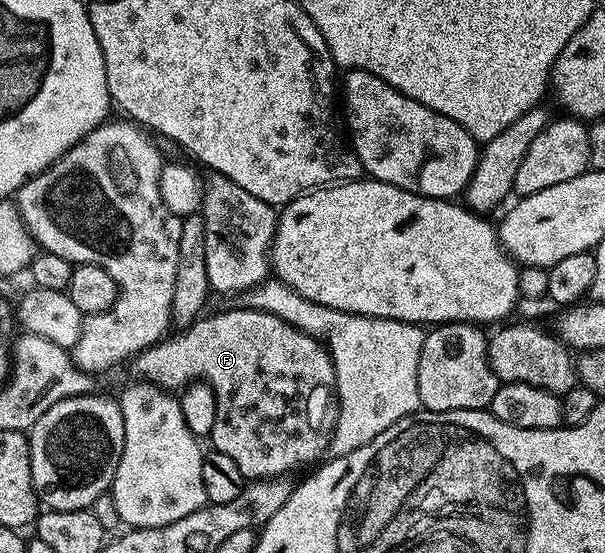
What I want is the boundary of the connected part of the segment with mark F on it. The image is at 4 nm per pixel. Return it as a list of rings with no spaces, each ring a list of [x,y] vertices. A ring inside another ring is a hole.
[[[242,305],[236,306],[236,311],[219,311],[216,315],[204,314],[202,318],[191,327],[186,328],[177,339],[160,341],[154,347],[148,347],[142,355],[138,356],[137,363],[147,370],[146,378],[150,382],[164,389],[182,389],[203,378],[215,389],[215,400],[221,412],[221,431],[223,427],[223,443],[221,449],[225,457],[230,457],[241,469],[244,480],[254,481],[257,479],[268,479],[270,477],[284,476],[297,463],[307,463],[318,457],[322,451],[328,450],[331,442],[331,433],[335,429],[335,416],[337,414],[337,396],[335,394],[335,364],[328,350],[318,344],[314,336],[306,331],[298,331],[293,325],[281,321],[279,317],[273,317],[271,313],[264,311],[252,311],[251,308]]]

